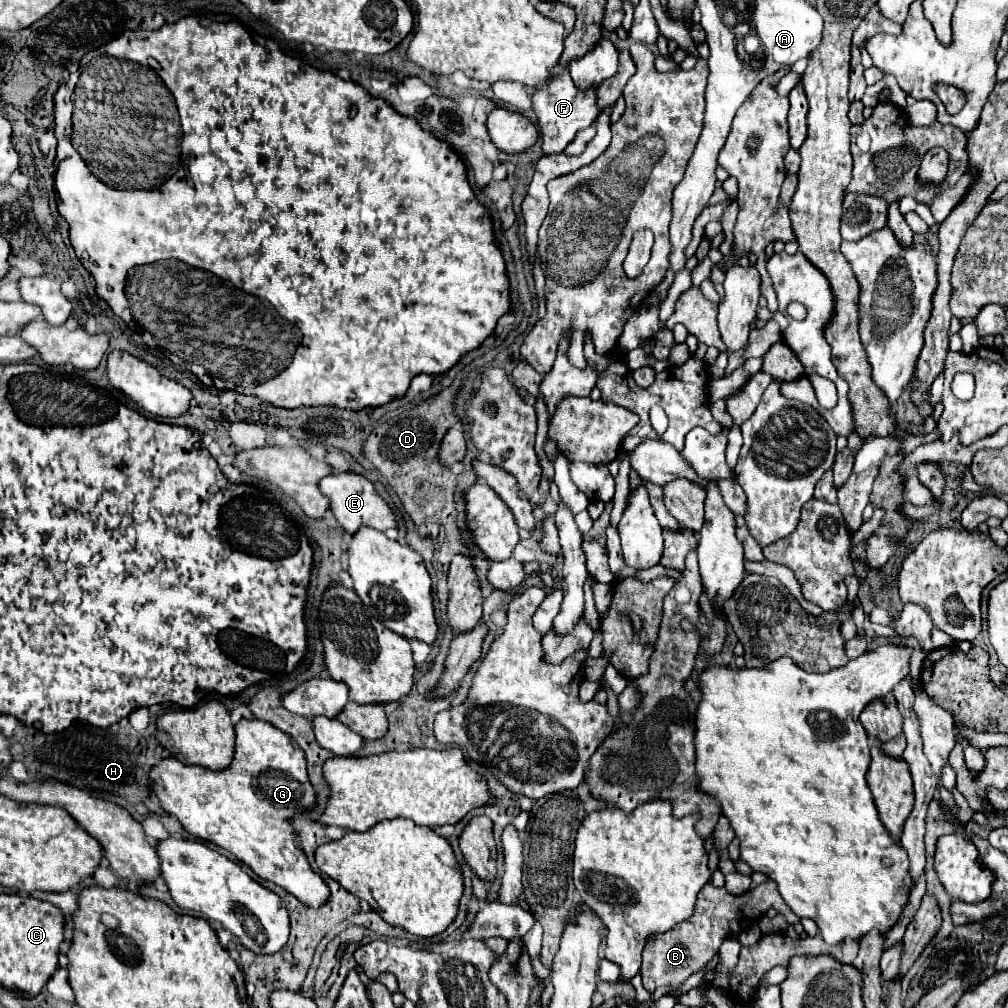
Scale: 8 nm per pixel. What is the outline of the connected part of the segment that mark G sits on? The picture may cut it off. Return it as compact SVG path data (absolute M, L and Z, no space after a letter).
M242 718L236 724L236 752L228 768L224 770L210 770L198 764L186 766L174 756L164 758L160 764L156 764L148 772L150 790L158 796L160 806L180 820L184 830L188 830L192 836L206 840L214 846L220 846L228 852L232 852L242 864L246 864L256 876L262 880L274 882L294 894L300 902L304 902L310 908L320 908L324 900L328 900L328 886L324 880L312 872L304 852L296 846L296 836L290 826L290 818L314 804L314 788L308 780L306 772L306 760L304 752L300 748L294 748L292 738L278 730L274 724L252 718Z

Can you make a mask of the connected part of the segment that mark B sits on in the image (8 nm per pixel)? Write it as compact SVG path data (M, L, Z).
M766 880L758 888L748 890L740 896L730 894L726 888L716 888L710 882L704 884L702 890L698 892L698 898L694 904L694 914L688 920L680 922L676 928L668 930L666 934L656 936L652 942L646 944L646 948L642 952L644 988L648 992L654 992L660 986L678 990L686 982L688 976L702 972L708 966L708 962L716 956L724 938L740 936L740 932L746 932L748 928L752 928L772 906L776 910L784 910L784 918L790 924L800 922L800 918L784 904L784 900L780 900L780 892L778 892L776 884L772 884L772 880Z

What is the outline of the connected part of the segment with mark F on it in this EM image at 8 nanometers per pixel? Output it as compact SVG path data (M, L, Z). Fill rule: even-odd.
M554 74L532 96L532 110L538 118L540 140L544 154L560 154L580 130L588 128L596 120L596 92L580 92L568 74Z

